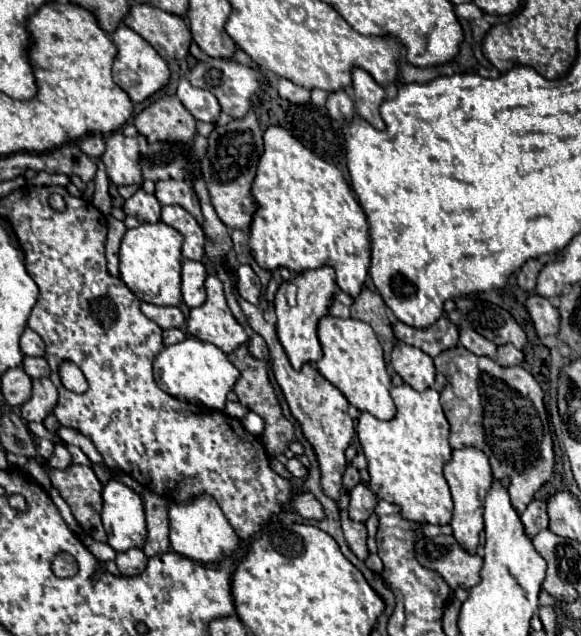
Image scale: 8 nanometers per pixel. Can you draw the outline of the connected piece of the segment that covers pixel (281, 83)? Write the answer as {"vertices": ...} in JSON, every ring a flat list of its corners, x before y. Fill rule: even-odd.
{"vertices":[[278,79,278,85,276,85,276,91,282,99,288,99,290,103,308,103,310,101,310,91,292,83,290,79]]}

